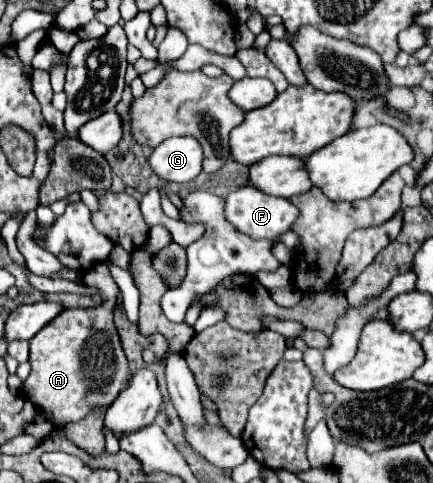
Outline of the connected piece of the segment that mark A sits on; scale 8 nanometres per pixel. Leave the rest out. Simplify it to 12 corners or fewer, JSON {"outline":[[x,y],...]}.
{"outline":[[106,265],[102,305],[30,341],[24,393],[54,425],[108,407],[130,379]]}

